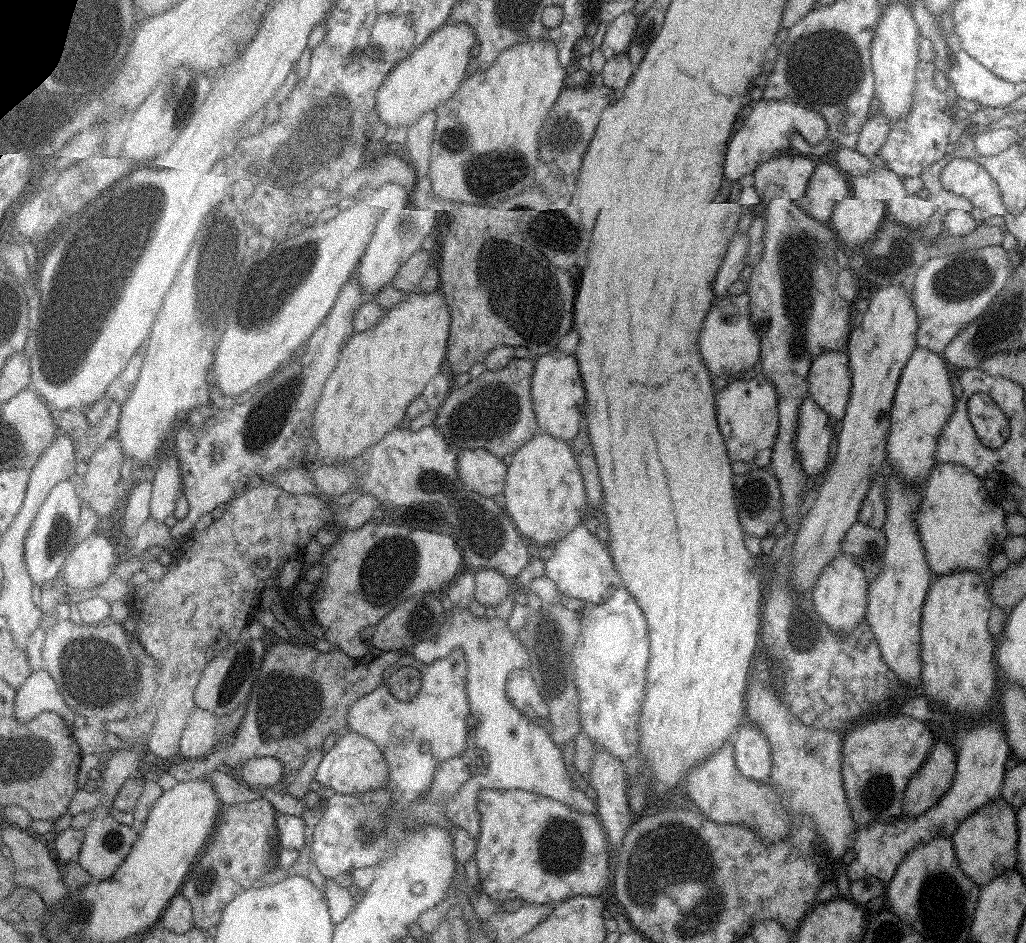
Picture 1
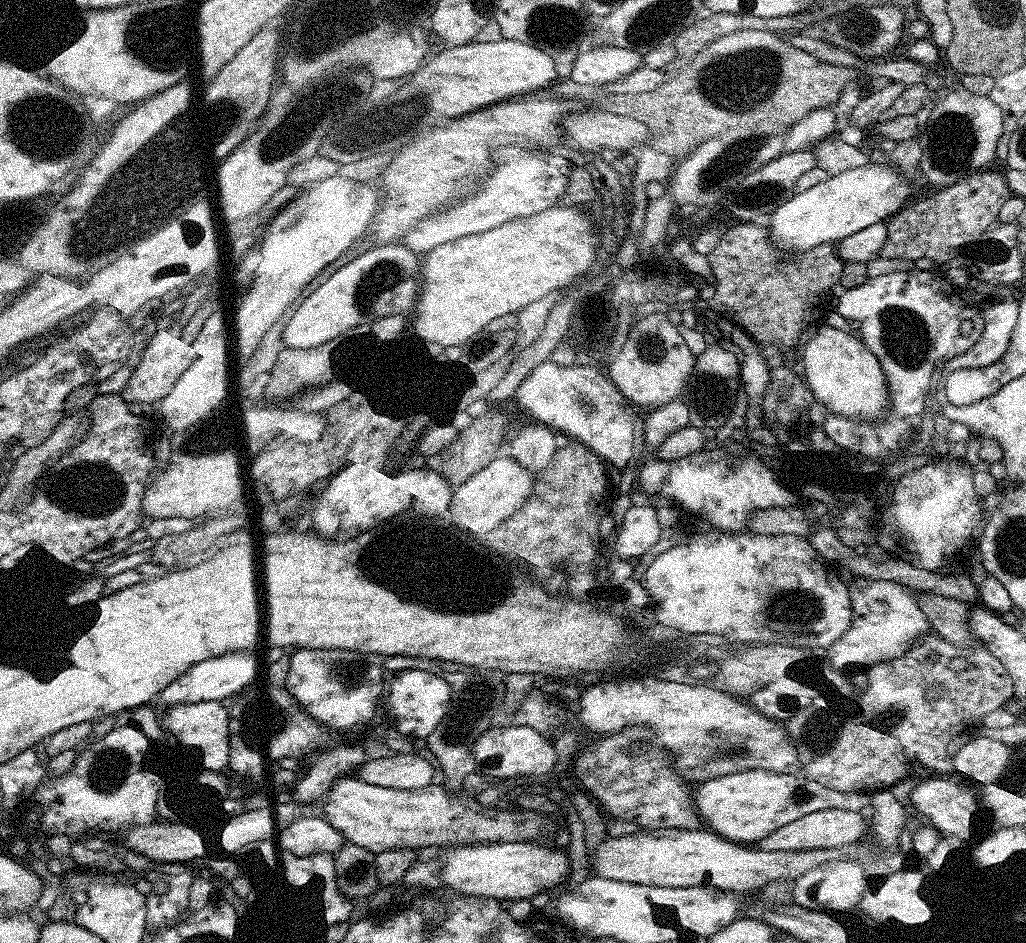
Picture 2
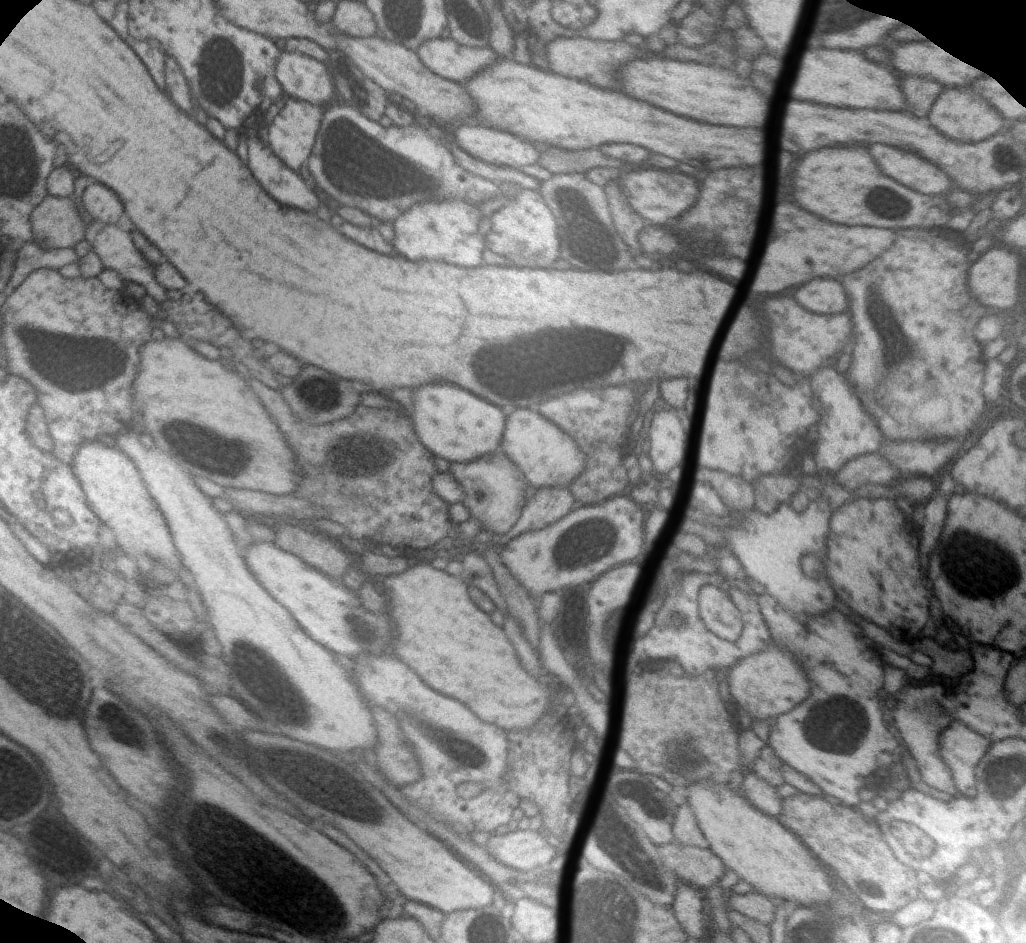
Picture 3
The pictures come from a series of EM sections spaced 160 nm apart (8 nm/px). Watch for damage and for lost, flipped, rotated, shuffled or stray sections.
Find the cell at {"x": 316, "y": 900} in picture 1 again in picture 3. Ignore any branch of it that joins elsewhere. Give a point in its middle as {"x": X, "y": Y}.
{"x": 1015, "y": 767}

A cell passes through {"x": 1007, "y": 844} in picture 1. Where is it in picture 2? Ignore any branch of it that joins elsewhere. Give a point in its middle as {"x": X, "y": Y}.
{"x": 835, "y": 886}

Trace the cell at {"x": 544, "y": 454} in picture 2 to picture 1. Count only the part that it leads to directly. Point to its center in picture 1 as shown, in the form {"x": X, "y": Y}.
{"x": 483, "y": 472}

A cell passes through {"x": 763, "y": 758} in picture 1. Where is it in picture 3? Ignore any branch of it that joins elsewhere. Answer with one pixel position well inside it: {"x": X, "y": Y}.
{"x": 825, "y": 296}

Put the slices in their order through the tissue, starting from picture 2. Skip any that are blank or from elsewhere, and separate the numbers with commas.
2, 3, 1

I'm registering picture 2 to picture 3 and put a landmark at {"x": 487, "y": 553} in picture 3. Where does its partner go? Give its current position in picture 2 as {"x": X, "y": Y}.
{"x": 488, "y": 372}

